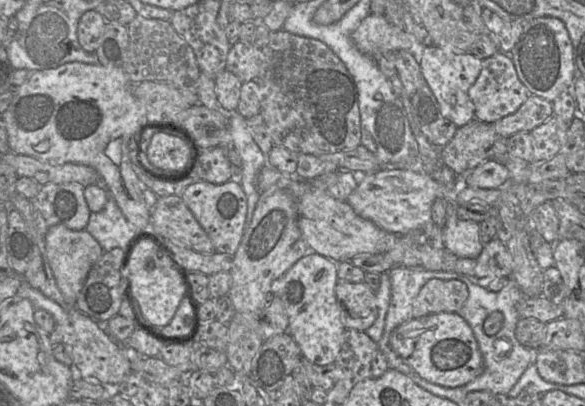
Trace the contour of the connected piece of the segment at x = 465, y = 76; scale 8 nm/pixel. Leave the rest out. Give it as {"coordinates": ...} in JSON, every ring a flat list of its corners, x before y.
{"coordinates":[[436,45,425,46,419,60,422,74,435,95,443,115,461,127,475,119,475,108,469,96,469,89,477,80,482,60,469,51,458,51]]}

